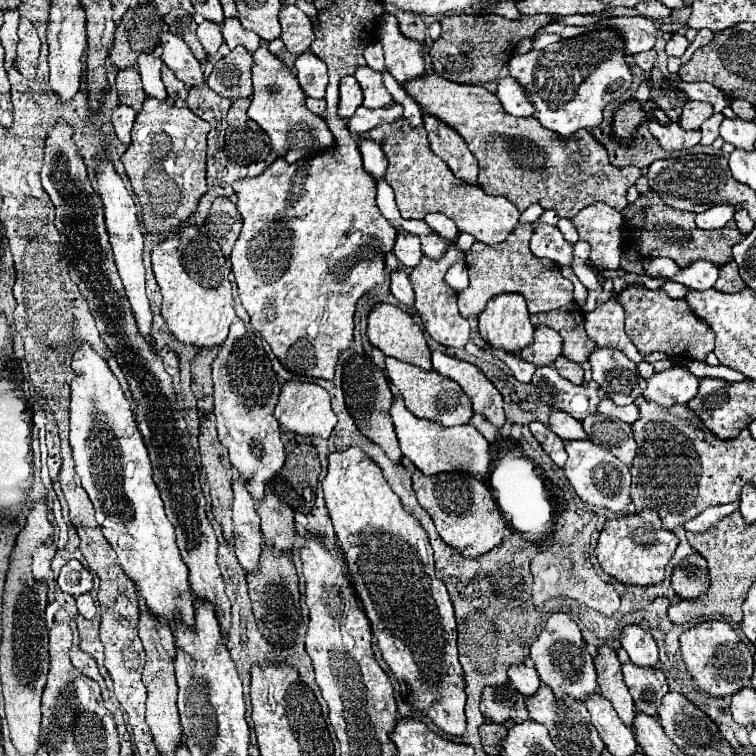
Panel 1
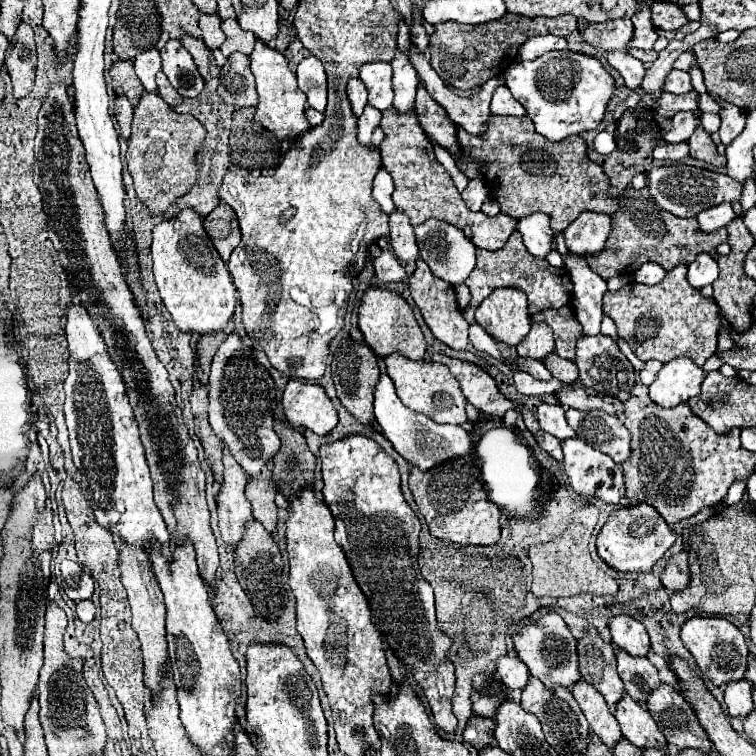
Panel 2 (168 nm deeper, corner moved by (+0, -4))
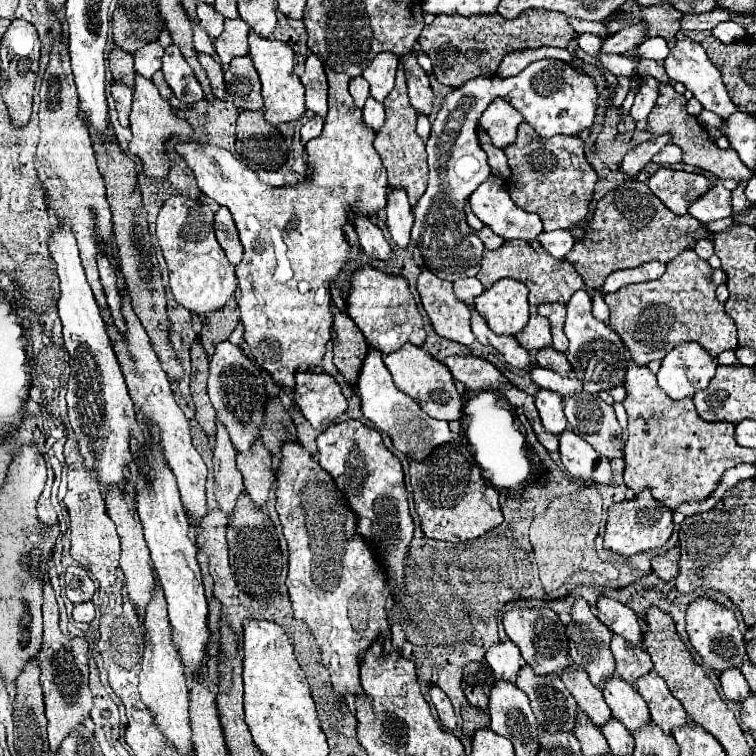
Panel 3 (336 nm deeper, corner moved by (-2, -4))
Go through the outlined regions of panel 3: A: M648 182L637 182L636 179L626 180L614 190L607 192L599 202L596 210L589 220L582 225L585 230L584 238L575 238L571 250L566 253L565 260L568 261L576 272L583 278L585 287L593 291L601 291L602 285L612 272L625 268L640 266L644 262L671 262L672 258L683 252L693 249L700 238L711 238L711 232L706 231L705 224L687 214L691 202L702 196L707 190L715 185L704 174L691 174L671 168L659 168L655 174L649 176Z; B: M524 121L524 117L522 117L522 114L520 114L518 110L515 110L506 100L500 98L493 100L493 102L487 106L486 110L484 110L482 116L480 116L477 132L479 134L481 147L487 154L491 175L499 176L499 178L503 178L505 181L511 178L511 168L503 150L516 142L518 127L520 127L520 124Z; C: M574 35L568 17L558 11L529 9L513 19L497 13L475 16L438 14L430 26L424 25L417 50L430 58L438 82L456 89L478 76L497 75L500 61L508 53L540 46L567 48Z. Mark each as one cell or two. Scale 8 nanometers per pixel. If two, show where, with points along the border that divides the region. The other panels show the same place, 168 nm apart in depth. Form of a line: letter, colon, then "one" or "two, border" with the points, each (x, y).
A: two, border (647, 183), (647, 187), (668, 208), (675, 213), (686, 213)
B: two, border (478, 128), (487, 135), (491, 143), (502, 150)
C: one

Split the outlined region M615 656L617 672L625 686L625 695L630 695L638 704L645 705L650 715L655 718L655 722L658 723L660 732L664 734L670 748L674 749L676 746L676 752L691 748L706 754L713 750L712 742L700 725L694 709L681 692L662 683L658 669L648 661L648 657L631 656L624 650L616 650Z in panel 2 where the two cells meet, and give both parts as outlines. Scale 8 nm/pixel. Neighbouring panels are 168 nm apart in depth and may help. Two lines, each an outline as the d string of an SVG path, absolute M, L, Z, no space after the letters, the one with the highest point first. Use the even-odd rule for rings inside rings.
M616 650L617 672L625 686L625 695L640 705L646 705L651 690L662 683L658 669L648 657L631 656L624 650Z
M660 684L651 690L645 707L655 718L670 748L676 746L676 752L691 748L708 754L713 750L712 742L700 725L694 709L681 692L667 684Z

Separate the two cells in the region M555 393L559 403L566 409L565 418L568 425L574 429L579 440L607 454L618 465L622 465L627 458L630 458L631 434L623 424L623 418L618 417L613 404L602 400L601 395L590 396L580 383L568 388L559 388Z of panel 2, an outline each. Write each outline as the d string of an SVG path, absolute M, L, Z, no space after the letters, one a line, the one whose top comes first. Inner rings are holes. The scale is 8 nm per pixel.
M580 383L568 388L559 388L555 393L559 403L565 407L566 410L570 408L583 411L598 410L605 414L618 416L616 408L612 406L613 404L602 400L601 395L590 396Z
M574 408L565 411L565 418L579 440L607 454L616 464L622 465L630 458L631 434L623 418L598 410Z

